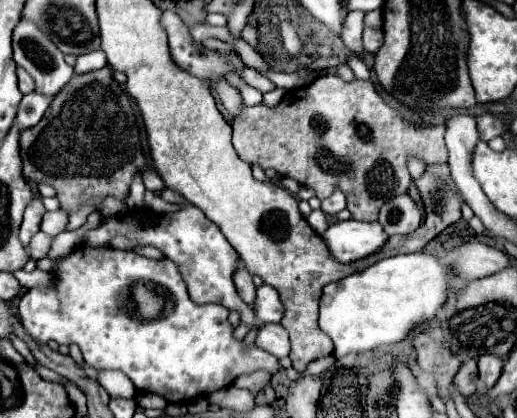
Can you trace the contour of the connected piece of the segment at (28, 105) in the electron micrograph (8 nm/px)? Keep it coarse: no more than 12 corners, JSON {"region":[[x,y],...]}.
{"region":[[24,95],[18,109],[22,127],[36,125],[52,97]]}

